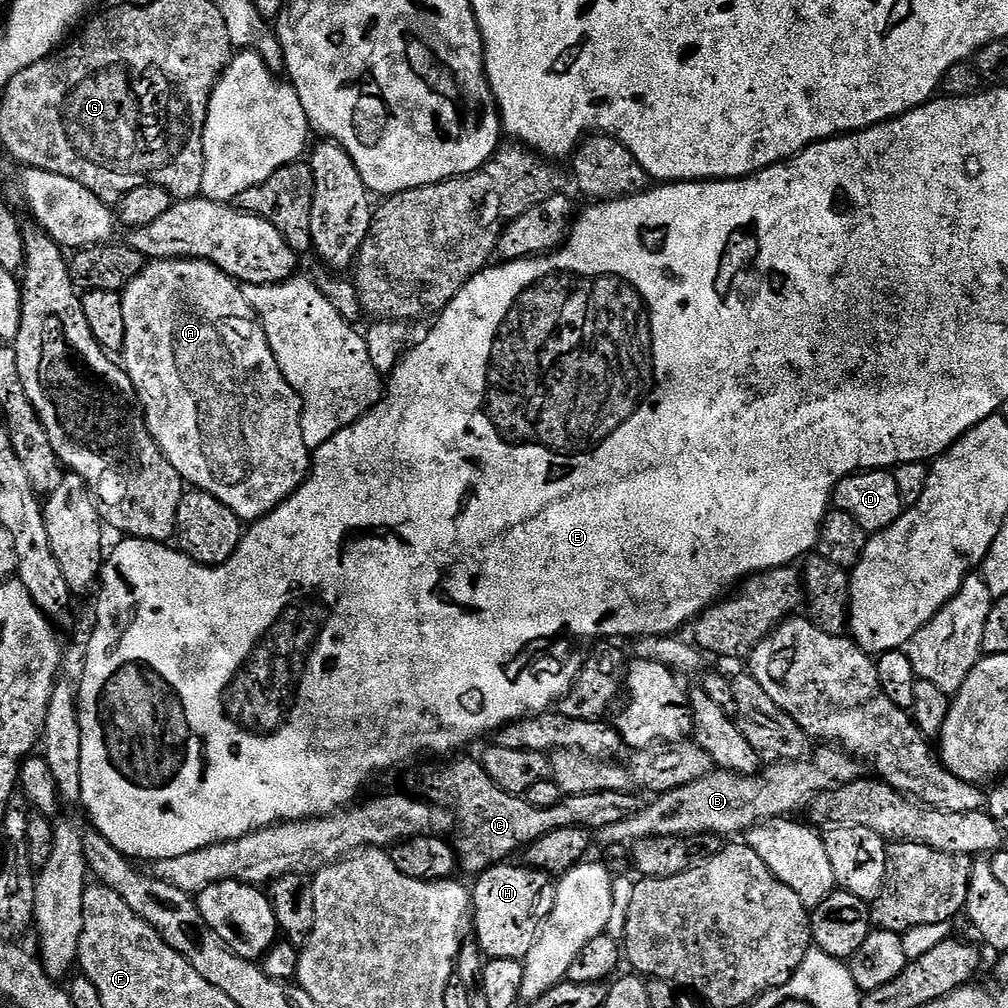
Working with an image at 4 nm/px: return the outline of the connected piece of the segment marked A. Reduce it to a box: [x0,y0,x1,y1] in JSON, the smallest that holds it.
[122,258,312,522]

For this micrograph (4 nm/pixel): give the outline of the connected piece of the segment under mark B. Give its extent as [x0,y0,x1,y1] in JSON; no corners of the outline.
[598,744,861,845]

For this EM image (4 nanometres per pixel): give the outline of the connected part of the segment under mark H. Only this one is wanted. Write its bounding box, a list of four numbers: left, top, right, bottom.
[470,862,557,961]

